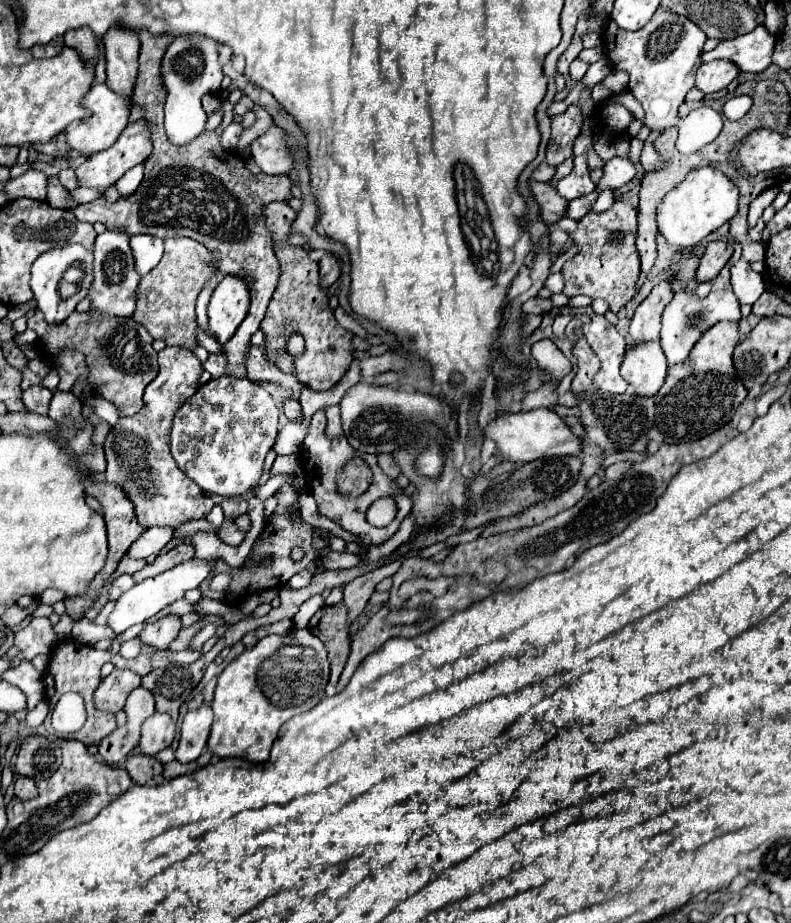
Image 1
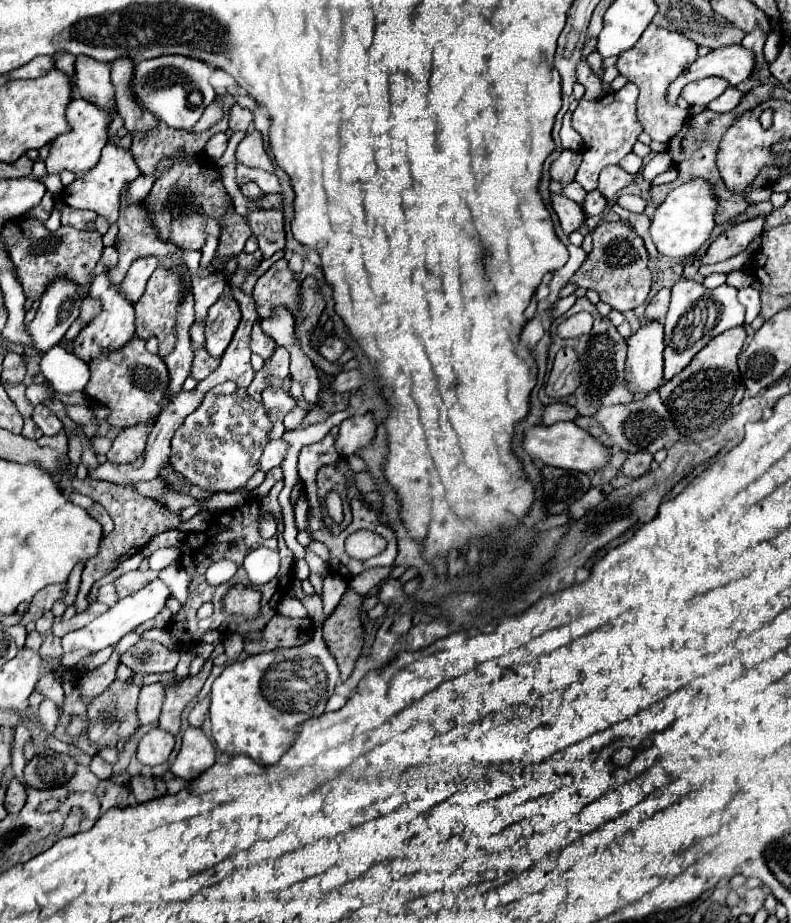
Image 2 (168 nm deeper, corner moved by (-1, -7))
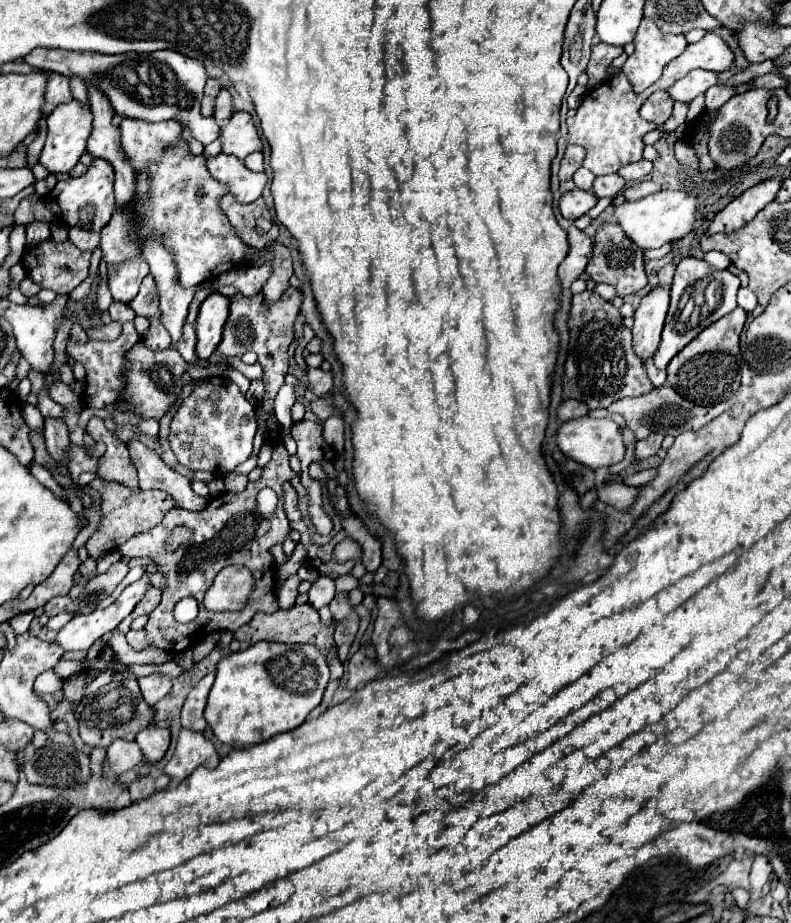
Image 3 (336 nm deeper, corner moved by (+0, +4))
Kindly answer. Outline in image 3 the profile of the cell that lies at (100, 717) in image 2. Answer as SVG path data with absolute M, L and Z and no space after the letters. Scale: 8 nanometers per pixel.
M123 678L123 680L113 680L111 684L99 688L95 694L85 696L77 706L75 706L75 718L79 722L79 734L87 746L103 746L107 748L115 738L123 740L135 740L137 732L141 732L147 724L153 720L153 706L145 704L139 684L133 678Z

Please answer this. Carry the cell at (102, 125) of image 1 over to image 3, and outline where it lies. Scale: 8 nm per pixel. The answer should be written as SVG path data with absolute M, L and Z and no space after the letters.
M71 100L67 104L59 104L49 116L47 116L47 140L43 146L43 152L39 156L39 162L51 172L71 172L71 168L79 162L79 158L87 152L87 140L91 136L93 128L93 116L87 104L79 100Z

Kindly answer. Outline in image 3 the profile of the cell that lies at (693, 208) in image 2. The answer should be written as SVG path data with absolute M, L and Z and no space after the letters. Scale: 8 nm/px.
M661 190L647 198L641 198L637 202L625 202L623 206L615 208L619 226L643 250L671 244L671 242L687 236L689 232L693 232L695 214L697 214L697 198L683 190Z

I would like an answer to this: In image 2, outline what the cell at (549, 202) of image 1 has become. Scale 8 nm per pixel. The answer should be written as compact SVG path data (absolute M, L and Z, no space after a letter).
M552 195L552 207L554 207L556 215L560 217L560 225L566 235L580 229L580 225L586 221L584 209L564 195Z

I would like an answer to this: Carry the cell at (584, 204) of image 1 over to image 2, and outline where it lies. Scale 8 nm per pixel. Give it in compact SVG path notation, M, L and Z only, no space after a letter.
M590 191L586 195L586 201L582 203L582 209L586 211L588 217L592 217L592 215L600 215L606 209L606 205L608 205L608 201L600 191Z

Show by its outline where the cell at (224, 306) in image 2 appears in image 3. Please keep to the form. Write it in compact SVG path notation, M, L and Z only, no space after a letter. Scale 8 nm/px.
M219 292L209 294L201 304L199 316L195 322L197 356L201 360L207 360L217 350L227 318L229 318L229 298Z

